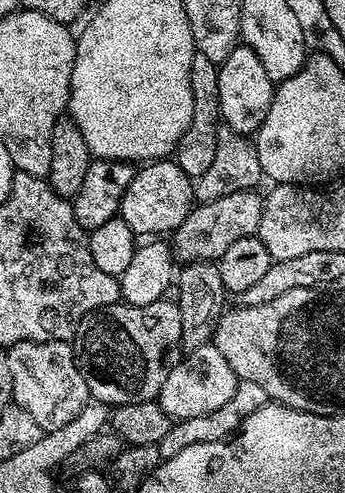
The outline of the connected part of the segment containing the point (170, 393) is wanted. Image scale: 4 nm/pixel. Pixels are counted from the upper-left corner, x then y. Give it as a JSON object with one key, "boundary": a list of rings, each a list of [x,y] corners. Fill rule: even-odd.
{"boundary":[[[212,343],[190,350],[175,364],[173,371],[169,371],[169,379],[165,379],[157,400],[168,417],[184,421],[193,419],[195,415],[209,415],[209,411],[217,411],[217,407],[223,406],[231,398],[239,383],[233,367],[229,367],[225,361],[225,355],[221,355],[221,351],[217,351]]]}

